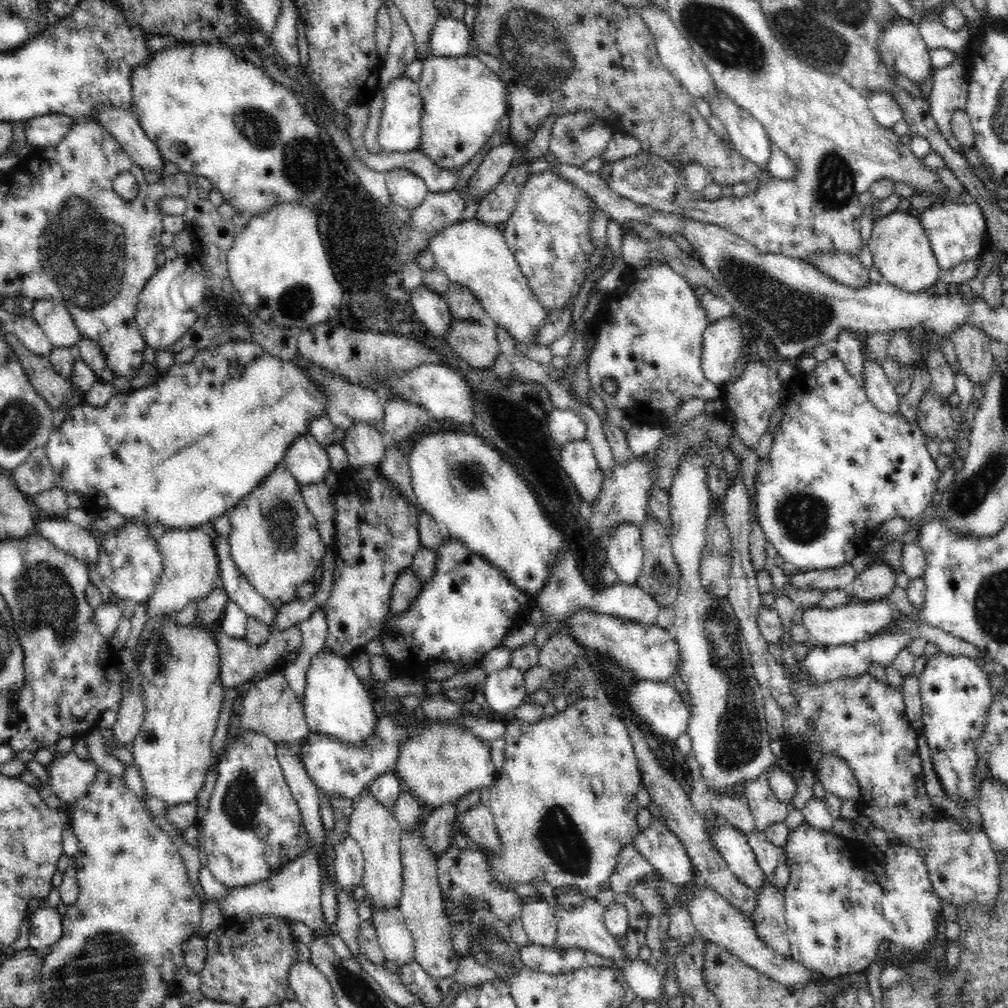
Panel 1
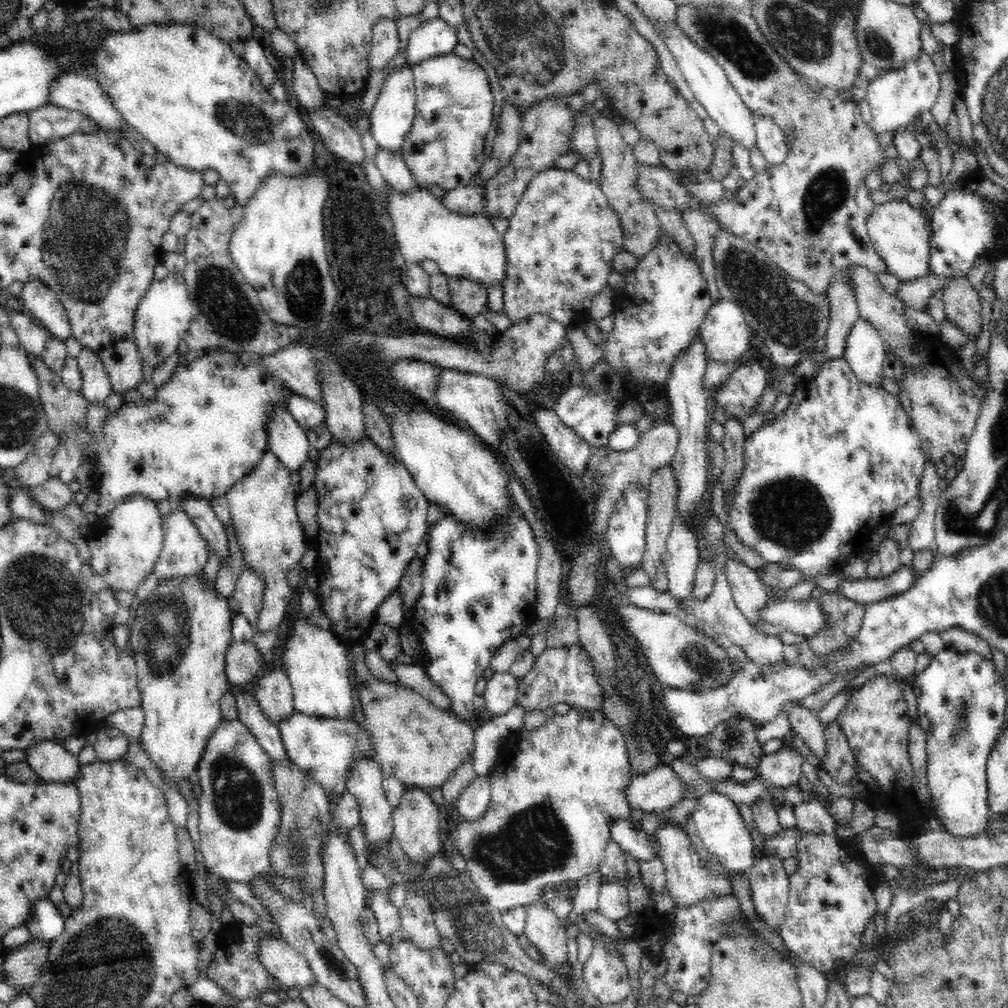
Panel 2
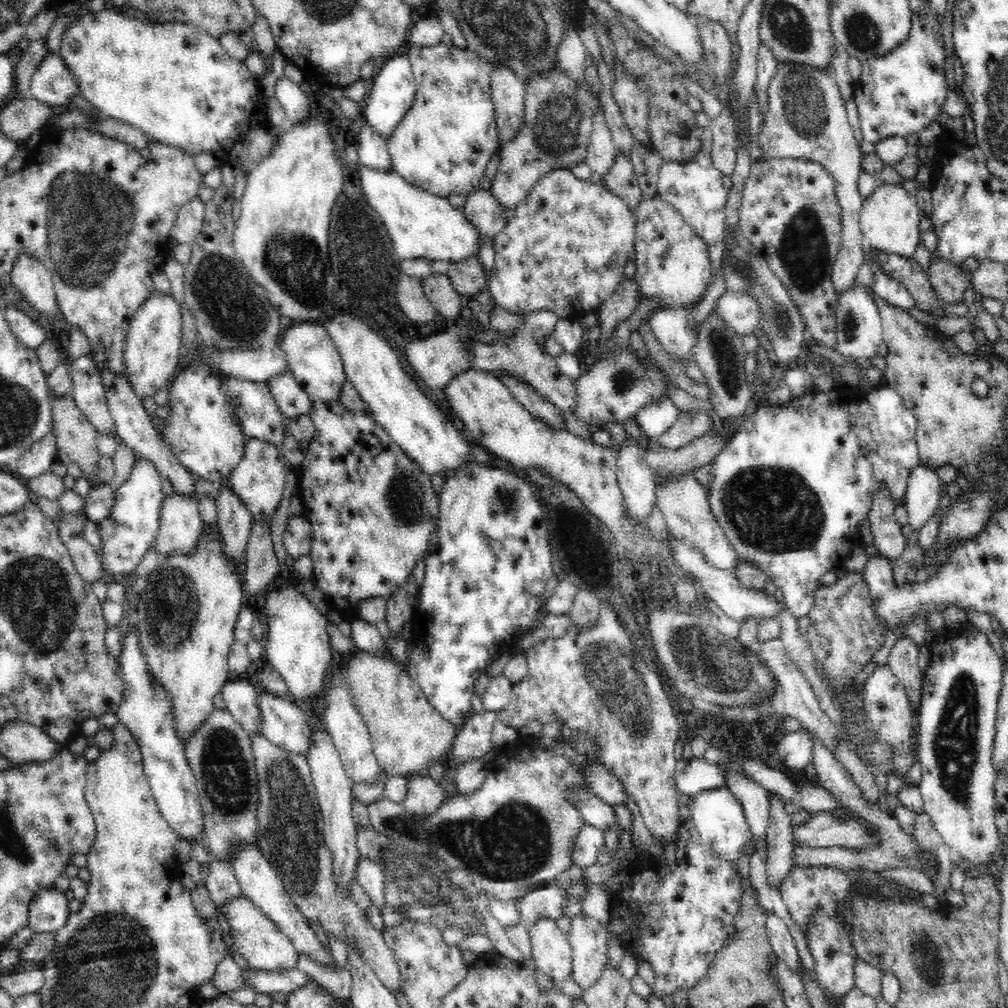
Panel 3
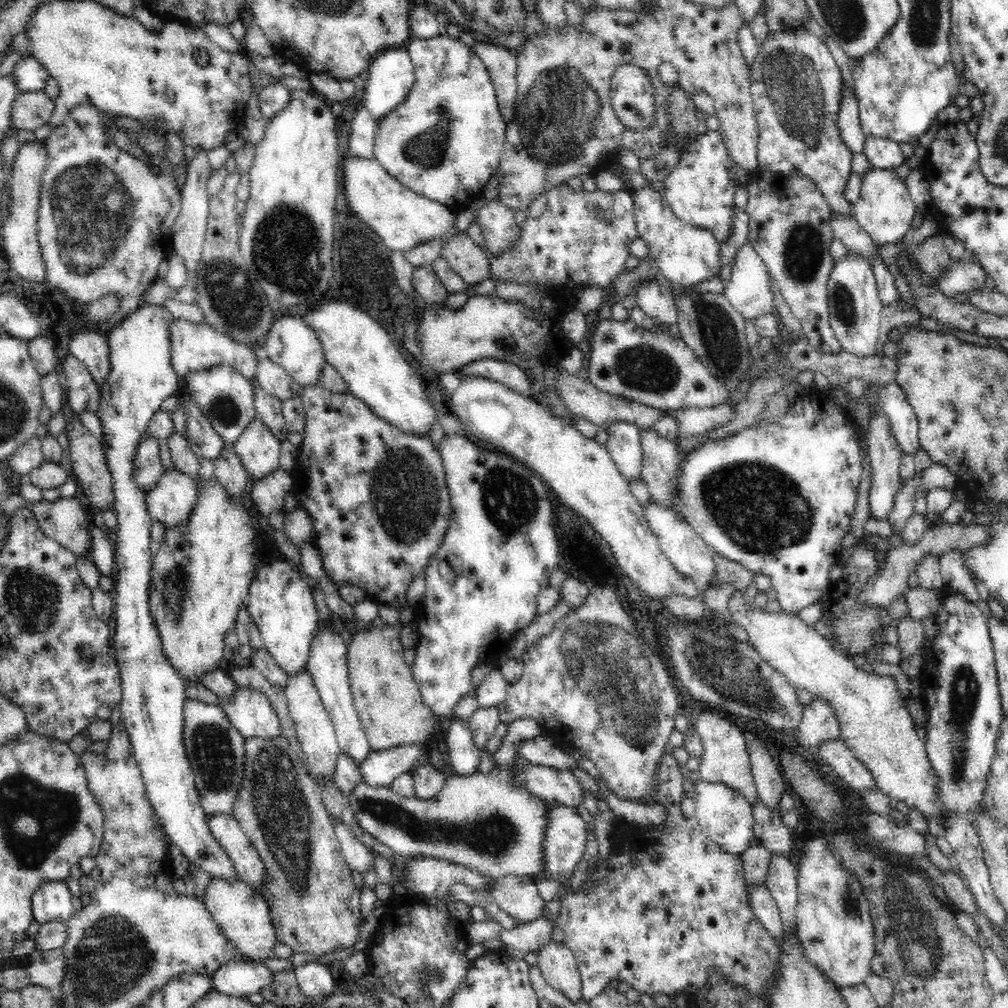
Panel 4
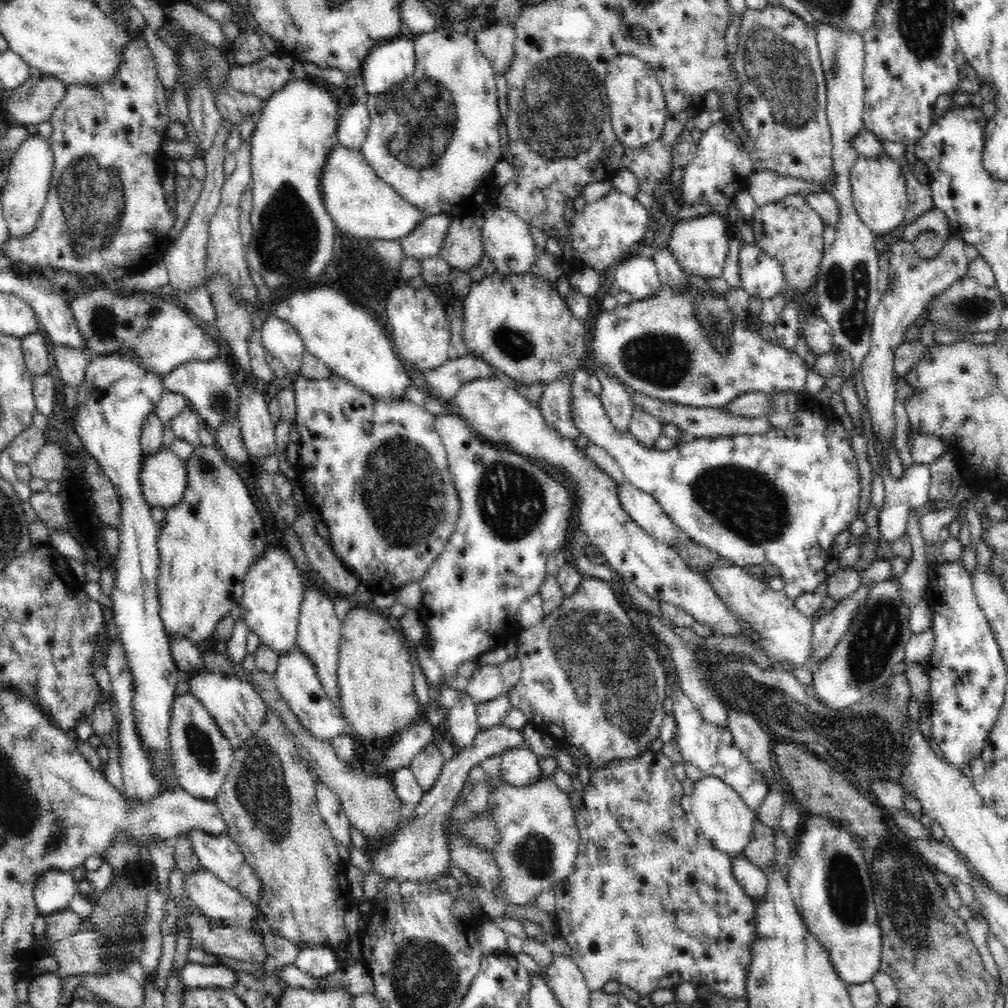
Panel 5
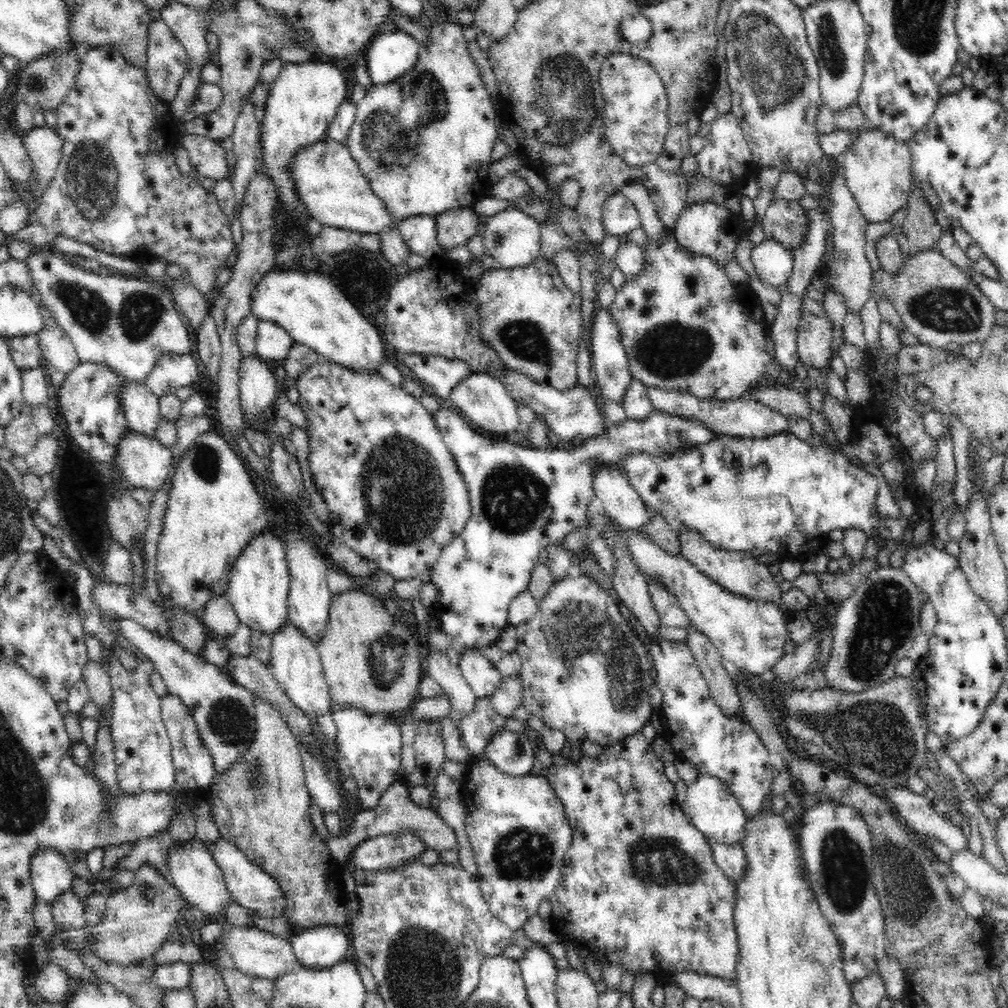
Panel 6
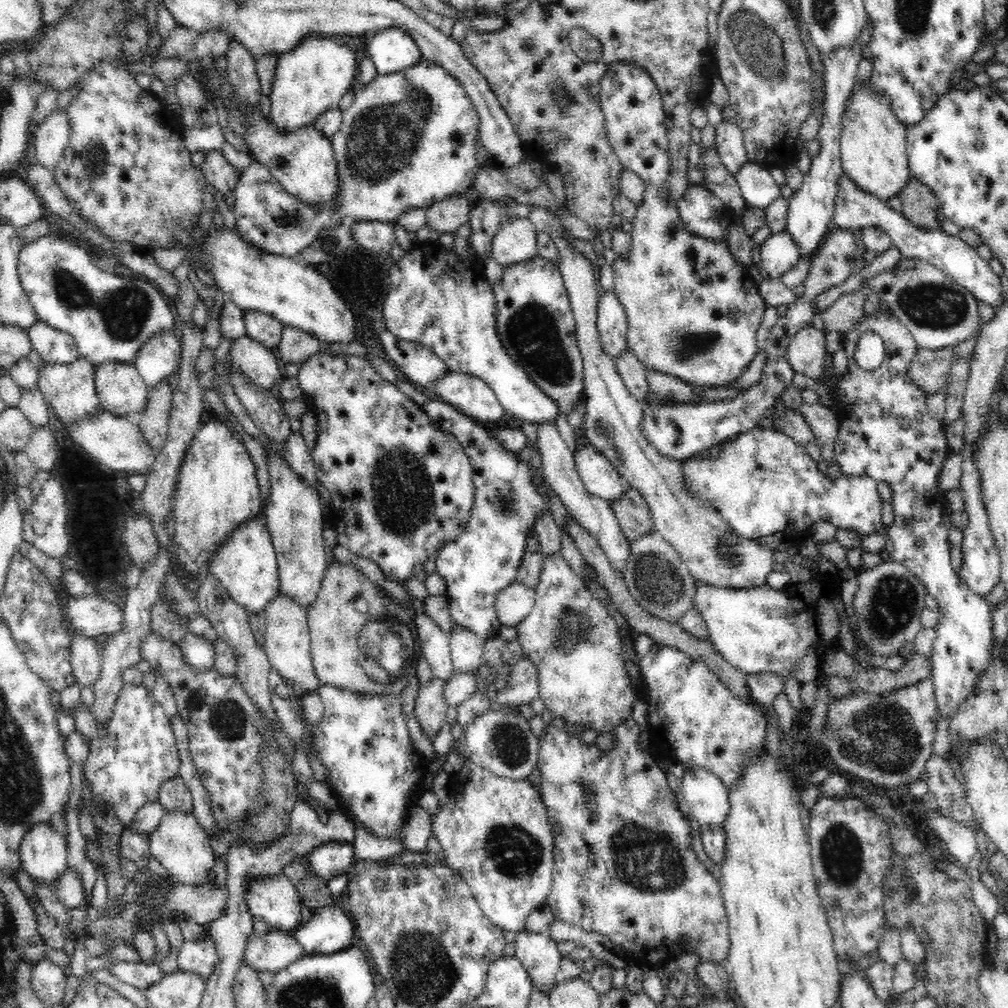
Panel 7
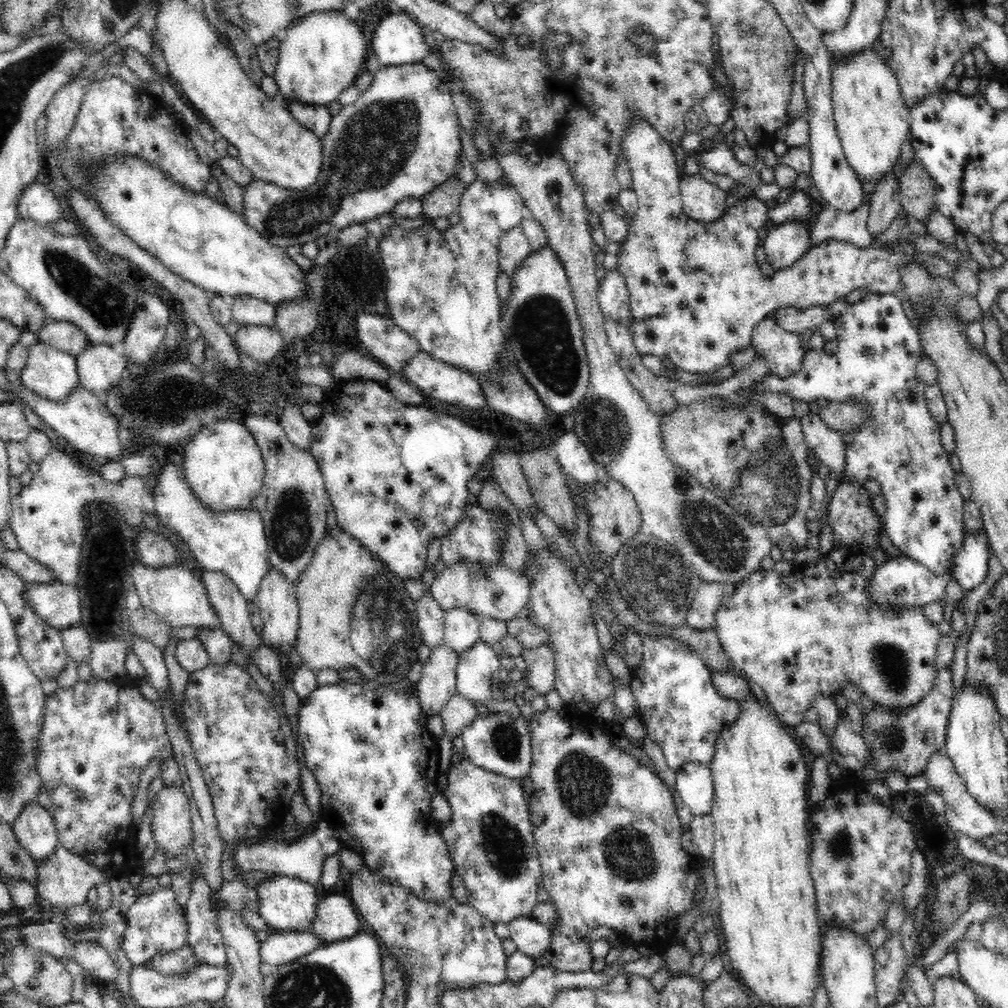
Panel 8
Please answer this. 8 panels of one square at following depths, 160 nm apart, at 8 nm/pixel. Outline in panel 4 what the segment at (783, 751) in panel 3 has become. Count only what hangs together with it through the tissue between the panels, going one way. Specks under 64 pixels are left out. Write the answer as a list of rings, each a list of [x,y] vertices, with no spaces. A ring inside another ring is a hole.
[[[813,698],[803,710],[802,720],[793,733],[798,750],[809,755],[812,746],[820,745],[826,740],[839,740],[839,728],[833,717],[832,709],[825,702]]]

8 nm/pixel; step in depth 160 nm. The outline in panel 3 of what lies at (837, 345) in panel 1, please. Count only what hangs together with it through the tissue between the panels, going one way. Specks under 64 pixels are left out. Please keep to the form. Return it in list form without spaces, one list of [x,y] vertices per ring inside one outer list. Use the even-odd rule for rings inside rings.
[[[779,62],[774,76],[768,82],[766,89],[767,109],[762,115],[760,132],[758,132],[758,144],[762,149],[763,161],[771,159],[808,159],[818,164],[824,164],[828,168],[828,174],[834,179],[834,193],[840,202],[842,216],[842,234],[840,234],[840,248],[837,250],[837,257],[832,269],[832,283],[834,293],[838,299],[844,294],[850,293],[855,288],[855,278],[860,265],[864,261],[863,248],[864,238],[861,233],[859,218],[863,210],[863,202],[858,191],[859,174],[863,170],[861,159],[864,157],[859,144],[854,138],[854,130],[846,118],[846,103],[838,89],[835,81],[834,71],[816,70],[807,68],[802,64],[791,64],[790,62]]]

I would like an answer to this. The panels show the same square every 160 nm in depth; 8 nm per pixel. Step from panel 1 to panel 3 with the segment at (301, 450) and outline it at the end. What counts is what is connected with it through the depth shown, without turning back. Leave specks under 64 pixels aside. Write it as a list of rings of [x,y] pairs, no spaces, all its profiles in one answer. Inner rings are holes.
[[[229,375],[224,382],[222,382],[222,389],[228,393],[228,399],[232,401],[240,401],[242,406],[236,410],[236,417],[242,421],[242,428],[247,432],[249,438],[256,440],[264,440],[276,448],[280,448],[283,444],[284,425],[288,425],[288,419],[284,420],[283,411],[279,409],[278,403],[272,398],[271,389],[267,383],[252,382],[242,380]]]

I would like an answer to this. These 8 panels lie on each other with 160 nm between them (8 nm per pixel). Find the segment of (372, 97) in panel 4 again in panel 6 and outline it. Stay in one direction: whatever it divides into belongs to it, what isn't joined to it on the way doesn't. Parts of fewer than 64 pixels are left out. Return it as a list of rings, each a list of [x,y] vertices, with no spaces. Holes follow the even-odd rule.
[[[390,29],[376,35],[365,52],[372,84],[388,84],[411,71],[419,52],[420,43],[405,32]]]

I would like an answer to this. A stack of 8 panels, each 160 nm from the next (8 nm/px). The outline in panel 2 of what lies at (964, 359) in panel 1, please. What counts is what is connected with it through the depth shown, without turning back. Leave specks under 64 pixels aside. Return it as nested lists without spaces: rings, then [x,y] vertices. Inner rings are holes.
[[[951,277],[952,280],[942,290],[945,316],[954,326],[969,335],[977,337],[982,332],[980,296],[968,281],[968,277]]]

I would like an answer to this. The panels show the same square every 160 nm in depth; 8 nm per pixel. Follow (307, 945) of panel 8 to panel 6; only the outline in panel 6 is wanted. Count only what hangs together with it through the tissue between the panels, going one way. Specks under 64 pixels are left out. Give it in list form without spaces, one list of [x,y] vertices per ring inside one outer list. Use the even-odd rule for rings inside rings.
[[[231,923],[221,926],[221,937],[224,939],[224,948],[235,962],[235,967],[248,976],[275,980],[287,972],[297,971],[303,967],[300,961],[296,960],[296,953],[289,937],[282,938],[254,926],[240,927]]]

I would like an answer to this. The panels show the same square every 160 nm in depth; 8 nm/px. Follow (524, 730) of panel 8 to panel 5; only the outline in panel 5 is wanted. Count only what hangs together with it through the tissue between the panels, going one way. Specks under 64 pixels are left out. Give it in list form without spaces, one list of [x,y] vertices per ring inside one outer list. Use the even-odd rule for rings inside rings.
[[[522,745],[501,754],[501,778],[499,783],[514,787],[531,785],[544,780],[539,757]]]

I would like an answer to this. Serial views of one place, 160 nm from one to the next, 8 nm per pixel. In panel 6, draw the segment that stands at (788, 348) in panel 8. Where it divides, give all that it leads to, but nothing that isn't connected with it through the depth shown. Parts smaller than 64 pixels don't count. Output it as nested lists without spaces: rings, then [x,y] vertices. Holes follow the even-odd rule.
[[[812,314],[800,316],[797,326],[798,358],[806,368],[826,366],[832,355],[832,323],[827,317]]]

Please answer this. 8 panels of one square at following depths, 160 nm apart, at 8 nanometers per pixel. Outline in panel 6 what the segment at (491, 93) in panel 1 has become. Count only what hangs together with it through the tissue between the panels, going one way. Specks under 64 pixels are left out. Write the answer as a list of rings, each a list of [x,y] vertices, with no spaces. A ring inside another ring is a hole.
[[[446,22],[434,26],[432,38],[420,45],[419,58],[414,68],[407,72],[410,76],[398,79],[403,104],[396,116],[388,115],[386,104],[378,102],[378,86],[370,87],[366,96],[355,105],[355,119],[345,146],[367,176],[372,191],[386,202],[397,220],[420,215],[436,218],[458,209],[472,209],[475,201],[488,197],[488,188],[492,185],[488,169],[496,146],[500,114],[490,102],[490,95],[466,42],[458,24]]]

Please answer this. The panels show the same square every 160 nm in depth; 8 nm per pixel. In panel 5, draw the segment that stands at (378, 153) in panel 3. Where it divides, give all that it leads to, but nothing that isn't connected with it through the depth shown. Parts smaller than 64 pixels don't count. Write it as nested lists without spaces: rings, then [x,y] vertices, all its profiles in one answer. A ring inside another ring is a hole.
[[[357,101],[347,106],[342,115],[339,116],[336,137],[341,146],[361,151],[369,126],[370,117],[367,105]]]

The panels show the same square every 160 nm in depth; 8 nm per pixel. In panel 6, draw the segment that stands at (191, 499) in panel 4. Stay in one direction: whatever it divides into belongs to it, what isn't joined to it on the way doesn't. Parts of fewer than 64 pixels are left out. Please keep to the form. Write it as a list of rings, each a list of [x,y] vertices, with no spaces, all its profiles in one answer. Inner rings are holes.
[[[131,430],[131,434],[120,442],[118,451],[116,463],[127,486],[158,492],[174,473],[176,463],[171,457],[170,447],[155,438],[146,438],[144,434]]]

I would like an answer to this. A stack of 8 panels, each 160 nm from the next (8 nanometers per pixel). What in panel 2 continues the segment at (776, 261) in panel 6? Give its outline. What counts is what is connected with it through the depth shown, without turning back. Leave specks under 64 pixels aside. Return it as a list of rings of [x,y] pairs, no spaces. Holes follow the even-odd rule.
[[[718,300],[713,303],[699,328],[705,358],[716,362],[738,360],[750,344],[750,325],[744,311],[734,301]]]

